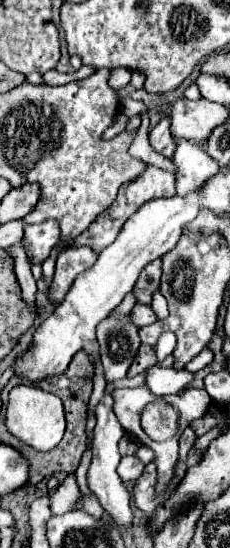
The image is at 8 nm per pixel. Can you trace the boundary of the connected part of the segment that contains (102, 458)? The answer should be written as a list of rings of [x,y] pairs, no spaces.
[[[112,391],[104,393],[104,397],[100,399],[100,403],[96,405],[94,413],[96,413],[96,427],[94,427],[94,445],[92,445],[92,463],[90,463],[90,469],[88,469],[88,475],[86,475],[86,481],[88,481],[88,487],[90,491],[98,497],[100,505],[104,507],[104,511],[112,517],[112,521],[122,527],[122,529],[130,529],[132,527],[132,519],[134,519],[134,513],[130,509],[130,493],[126,489],[126,485],[122,483],[116,467],[122,459],[122,455],[118,453],[118,441],[120,437],[124,435],[124,429],[120,425],[120,421],[116,419],[114,415],[114,397],[112,397]]]

